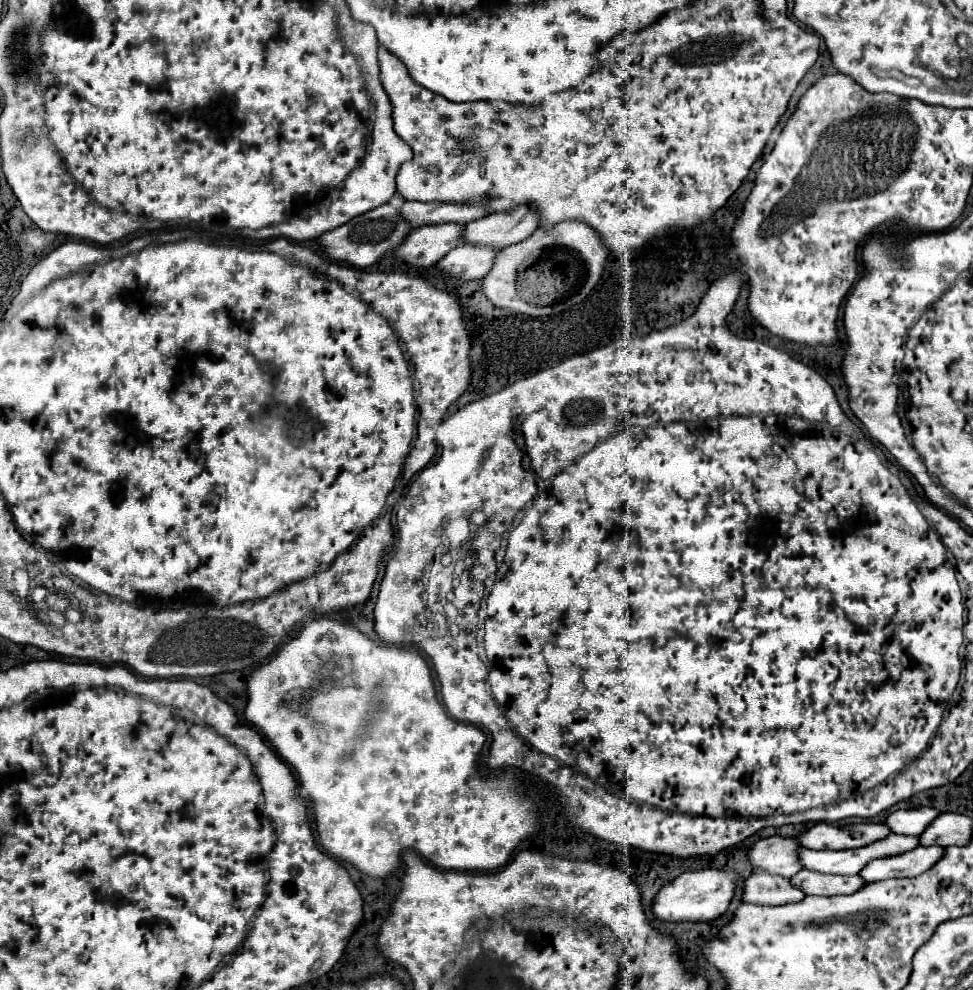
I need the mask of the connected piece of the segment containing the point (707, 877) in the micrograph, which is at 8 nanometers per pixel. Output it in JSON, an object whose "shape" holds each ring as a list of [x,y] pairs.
{"shape":[[[699,870],[699,872],[685,872],[677,876],[673,882],[665,884],[659,894],[653,898],[651,912],[663,922],[709,922],[721,916],[735,890],[735,874],[723,870]]]}

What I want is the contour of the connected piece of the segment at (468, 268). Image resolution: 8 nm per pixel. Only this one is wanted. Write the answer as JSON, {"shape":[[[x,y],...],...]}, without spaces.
{"shape":[[[463,244],[453,248],[445,258],[437,262],[437,268],[453,278],[459,278],[463,282],[467,280],[479,280],[483,278],[489,268],[493,266],[493,256],[499,250],[487,248],[487,246],[473,246]]]}

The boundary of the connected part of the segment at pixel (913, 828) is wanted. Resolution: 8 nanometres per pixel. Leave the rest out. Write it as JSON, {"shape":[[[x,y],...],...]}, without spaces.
{"shape":[[[909,808],[909,810],[895,810],[887,816],[885,826],[893,834],[909,834],[909,836],[921,836],[921,832],[933,822],[933,818],[939,816],[939,810],[935,808]]]}

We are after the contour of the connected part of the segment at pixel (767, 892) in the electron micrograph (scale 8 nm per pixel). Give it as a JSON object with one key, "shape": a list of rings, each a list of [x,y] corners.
{"shape":[[[757,872],[751,874],[743,882],[743,902],[753,902],[753,904],[789,904],[789,902],[799,902],[803,900],[805,894],[799,888],[793,888],[793,884],[783,878],[783,876],[771,876],[767,872]]]}

